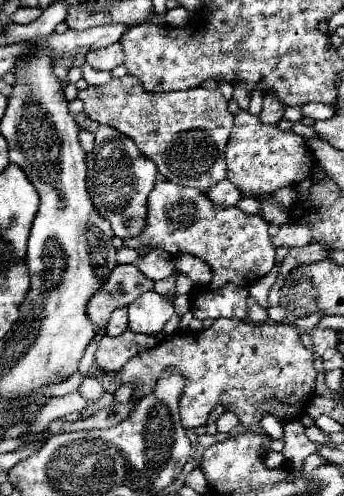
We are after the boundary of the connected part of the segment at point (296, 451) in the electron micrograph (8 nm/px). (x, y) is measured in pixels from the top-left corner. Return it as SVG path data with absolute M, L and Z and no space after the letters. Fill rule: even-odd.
M296 419L284 421L284 459L292 469L300 469L308 455L316 453L316 443L304 435L304 425Z

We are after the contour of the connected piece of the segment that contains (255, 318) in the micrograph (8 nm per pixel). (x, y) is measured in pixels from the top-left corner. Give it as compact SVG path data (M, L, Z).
M248 297L248 321L250 323L262 323L266 319L268 319L268 313L252 297Z

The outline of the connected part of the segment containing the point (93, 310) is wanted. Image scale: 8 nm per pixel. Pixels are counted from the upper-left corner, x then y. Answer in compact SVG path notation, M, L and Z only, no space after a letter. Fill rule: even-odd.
M118 265L106 279L104 287L100 287L90 299L88 315L98 327L104 327L114 309L130 305L140 293L150 291L152 287L154 283L148 281L136 265Z

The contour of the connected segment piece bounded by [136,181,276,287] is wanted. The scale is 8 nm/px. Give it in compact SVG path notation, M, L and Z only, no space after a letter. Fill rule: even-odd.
M158 183L148 197L148 223L136 237L138 245L160 247L172 257L194 255L210 265L212 287L228 283L248 287L274 267L276 247L268 235L268 223L260 215L246 215L238 207L218 207L204 193L174 183Z

